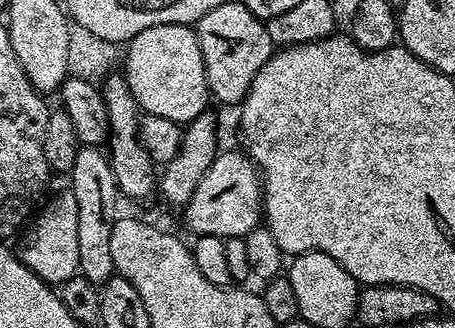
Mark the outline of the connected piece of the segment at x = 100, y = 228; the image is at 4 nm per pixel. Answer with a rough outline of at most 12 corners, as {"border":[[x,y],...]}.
{"border":[[77,148],[79,274],[115,274],[110,238],[118,190],[107,156]]}

